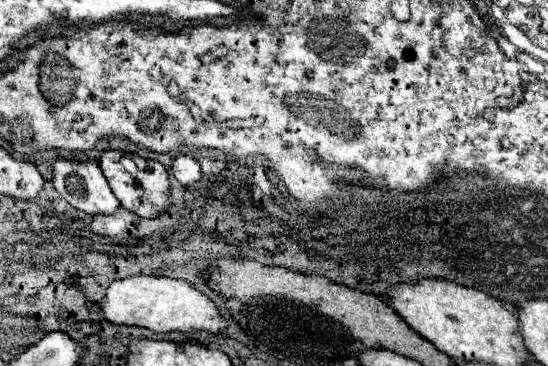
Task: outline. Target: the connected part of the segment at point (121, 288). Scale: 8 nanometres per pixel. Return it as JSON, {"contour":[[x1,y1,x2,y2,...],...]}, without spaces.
{"contour":[[133,276,113,280,107,288,107,294,101,300,101,314,111,324,143,326,153,332,207,330,217,334,227,326,215,304,205,294,201,294,183,280,163,276]]}

